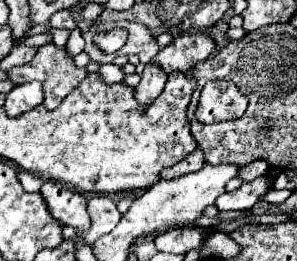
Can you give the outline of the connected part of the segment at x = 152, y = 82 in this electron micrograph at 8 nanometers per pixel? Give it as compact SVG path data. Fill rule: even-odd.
M152 63L146 65L140 83L134 87L134 97L140 105L154 103L166 85L166 73L160 67L154 67Z

